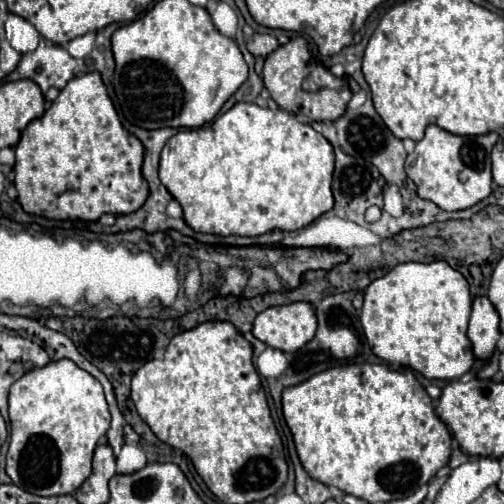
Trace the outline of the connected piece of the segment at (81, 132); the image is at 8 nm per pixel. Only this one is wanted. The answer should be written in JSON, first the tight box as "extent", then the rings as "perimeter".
{"extent":[15,72,149,222],"perimeter":[[[99,72],[69,80],[51,108],[23,130],[15,152],[15,188],[27,214],[94,222],[103,214],[131,214],[149,198],[149,186],[141,174],[145,148],[121,126]]]}

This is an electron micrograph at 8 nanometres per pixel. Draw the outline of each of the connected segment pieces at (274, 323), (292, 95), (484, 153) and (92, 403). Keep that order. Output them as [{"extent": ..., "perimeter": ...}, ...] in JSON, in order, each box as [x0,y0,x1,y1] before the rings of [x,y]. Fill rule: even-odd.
[{"extent":[253,302,317,352],"perimeter":[[[291,302],[283,306],[271,306],[257,314],[253,324],[253,336],[271,348],[283,352],[295,352],[303,348],[317,330],[317,318],[313,304]]]},{"extent":[263,38,351,122],"perimeter":[[[293,38],[285,46],[279,46],[265,60],[263,82],[271,98],[287,112],[303,114],[315,122],[333,122],[337,120],[351,100],[351,88],[343,78],[333,76],[323,64],[317,64],[309,50],[305,38]]]},{"extent":[405,126,497,210],"perimeter":[[[429,126],[423,140],[405,160],[405,172],[415,182],[417,194],[435,202],[441,210],[465,210],[485,200],[491,194],[491,148],[497,142],[497,132],[483,136],[457,136],[439,126]]]},{"extent":[7,358,111,496],"perimeter":[[[63,358],[49,362],[41,368],[25,372],[9,392],[9,420],[11,438],[7,452],[7,474],[11,480],[37,496],[59,496],[73,494],[83,480],[91,474],[91,456],[99,438],[107,432],[111,416],[103,396],[103,386],[89,372],[79,368],[75,362]]]}]

